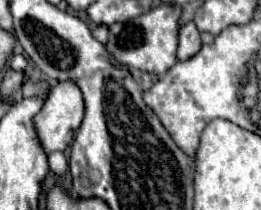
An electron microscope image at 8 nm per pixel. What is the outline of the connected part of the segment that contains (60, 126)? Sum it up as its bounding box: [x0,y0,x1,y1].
[32,82,84,154]

